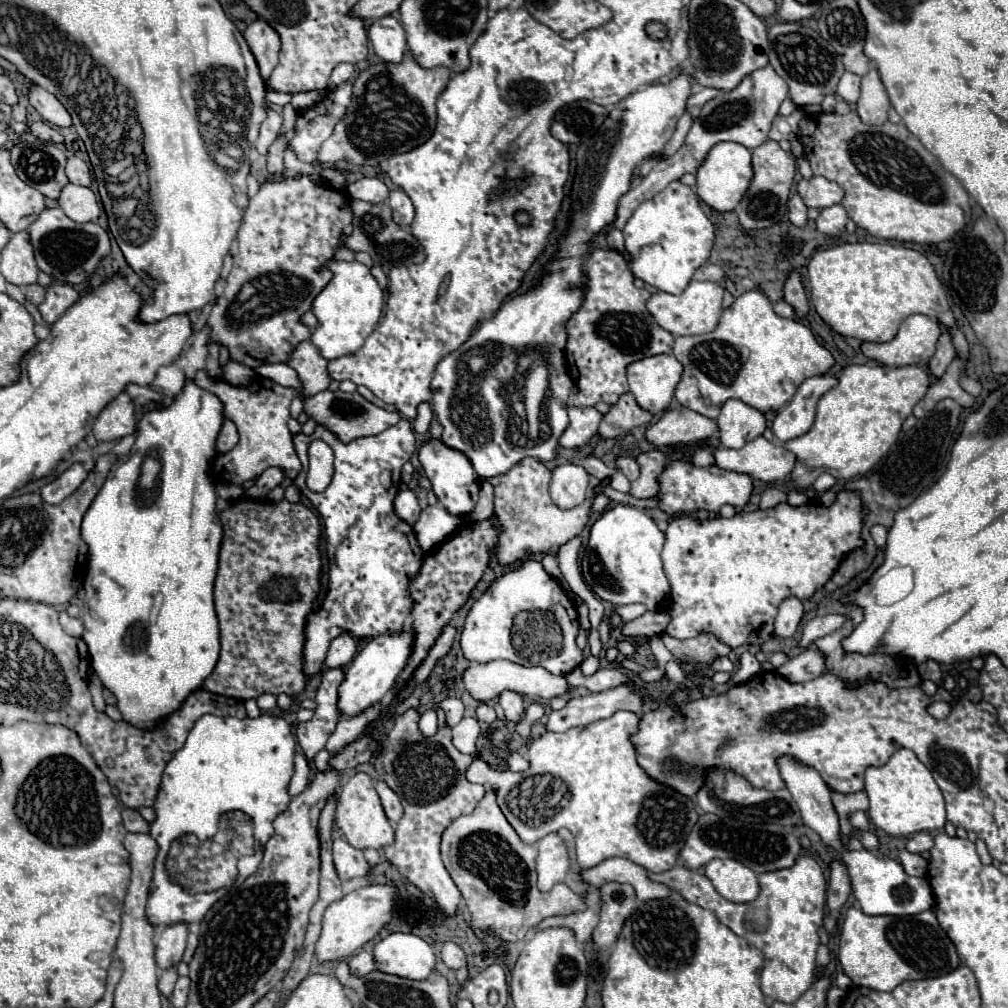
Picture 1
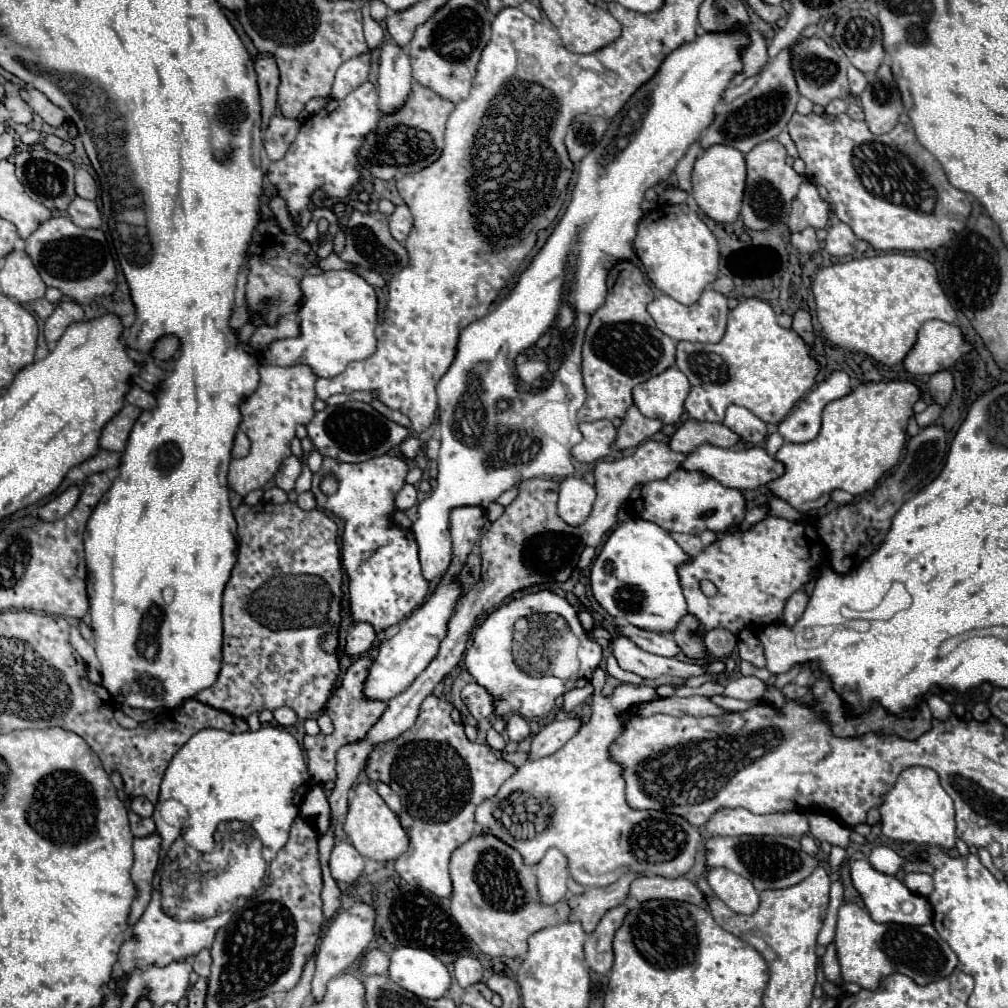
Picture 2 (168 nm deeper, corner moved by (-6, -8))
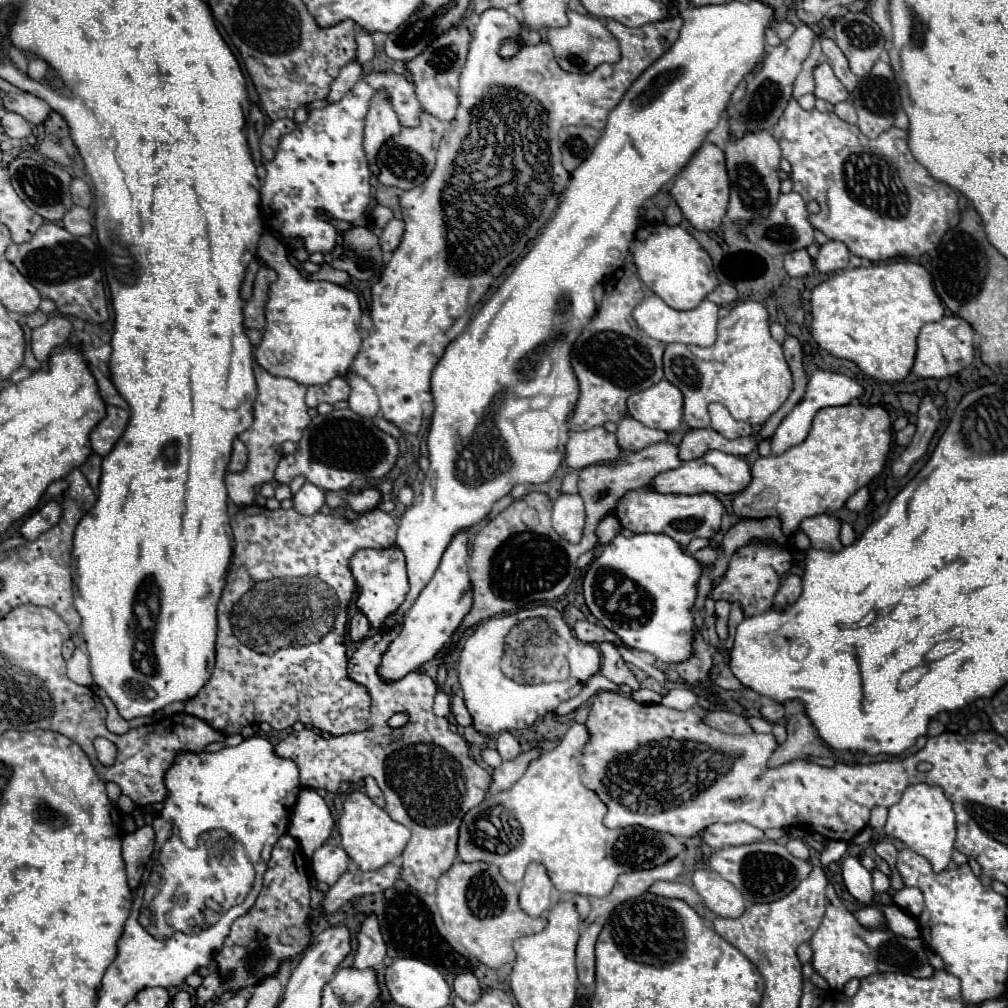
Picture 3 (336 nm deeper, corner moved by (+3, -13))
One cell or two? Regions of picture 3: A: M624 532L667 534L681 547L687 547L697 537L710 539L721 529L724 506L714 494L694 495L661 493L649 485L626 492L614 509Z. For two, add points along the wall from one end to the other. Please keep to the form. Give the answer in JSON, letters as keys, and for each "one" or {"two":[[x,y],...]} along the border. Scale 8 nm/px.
{"A":"one"}

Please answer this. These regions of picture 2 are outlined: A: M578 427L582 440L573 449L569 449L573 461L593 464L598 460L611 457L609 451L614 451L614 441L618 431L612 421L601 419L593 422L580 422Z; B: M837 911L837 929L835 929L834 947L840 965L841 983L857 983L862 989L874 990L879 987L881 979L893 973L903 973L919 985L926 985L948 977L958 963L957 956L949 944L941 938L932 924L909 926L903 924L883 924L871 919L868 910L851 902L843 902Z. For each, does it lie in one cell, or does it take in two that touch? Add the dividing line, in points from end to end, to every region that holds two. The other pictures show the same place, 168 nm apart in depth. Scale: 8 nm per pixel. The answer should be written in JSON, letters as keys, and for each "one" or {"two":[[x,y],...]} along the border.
{"A":"one","B":"one"}

